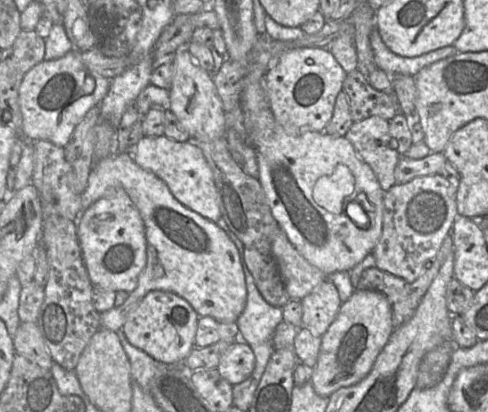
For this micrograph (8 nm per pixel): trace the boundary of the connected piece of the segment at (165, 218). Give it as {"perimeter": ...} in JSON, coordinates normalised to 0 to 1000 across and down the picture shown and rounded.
{"perimeter":[[[242,369],[195,391],[180,430],[178,454],[168,471],[166,517],[232,454],[252,456],[287,515],[297,549],[301,631],[283,672],[279,699],[264,711],[256,733],[244,745],[205,762],[207,794],[234,806],[250,801],[262,765],[285,740],[301,711],[316,704],[346,706],[367,716],[395,745],[410,769],[422,767],[459,784],[484,784],[502,748],[506,704],[494,621],[467,570],[439,539],[371,495],[328,432],[281,400],[256,369]]]}

